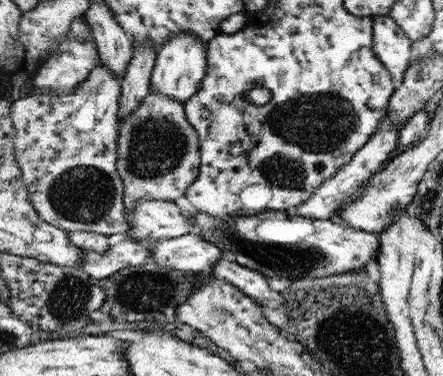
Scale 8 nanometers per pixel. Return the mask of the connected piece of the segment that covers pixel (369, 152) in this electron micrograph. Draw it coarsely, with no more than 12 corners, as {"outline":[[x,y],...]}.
{"outline":[[400,130],[380,131],[292,214],[329,219],[397,150]]}

